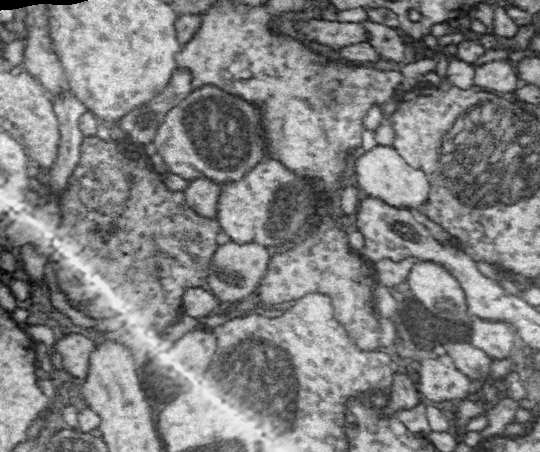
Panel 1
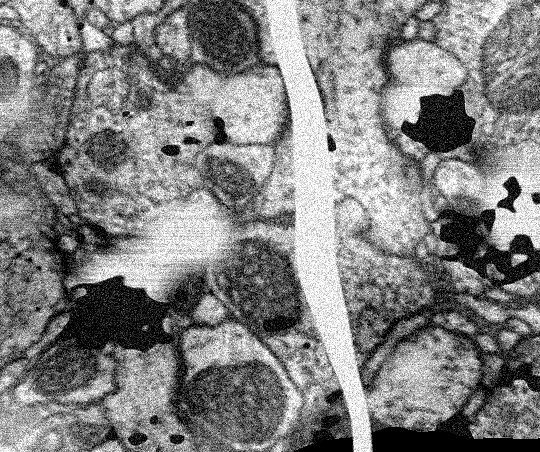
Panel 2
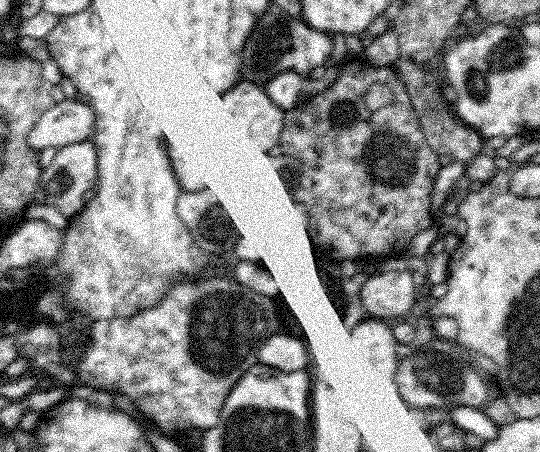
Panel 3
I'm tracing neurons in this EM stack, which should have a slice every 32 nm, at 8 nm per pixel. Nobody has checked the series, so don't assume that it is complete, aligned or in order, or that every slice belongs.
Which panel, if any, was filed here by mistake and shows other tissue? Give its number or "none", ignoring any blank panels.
none

